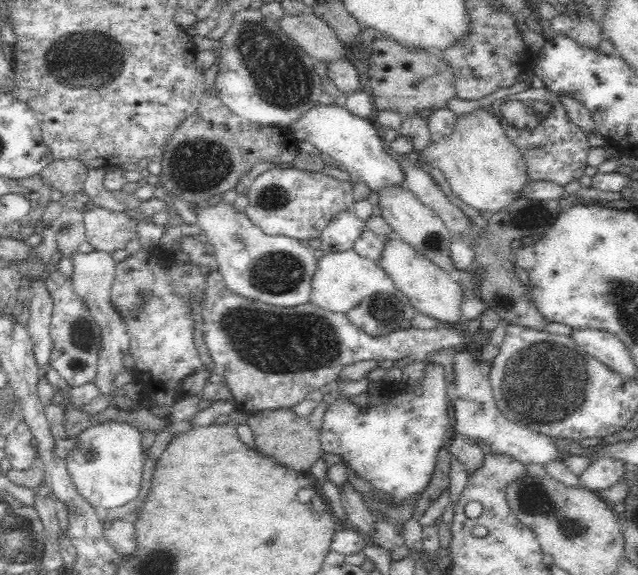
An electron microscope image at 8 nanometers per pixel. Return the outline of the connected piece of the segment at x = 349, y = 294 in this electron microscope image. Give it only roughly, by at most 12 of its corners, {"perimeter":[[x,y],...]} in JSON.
{"perimeter":[[353,248],[317,260],[312,304],[345,313],[364,297],[394,293],[378,260]]}

